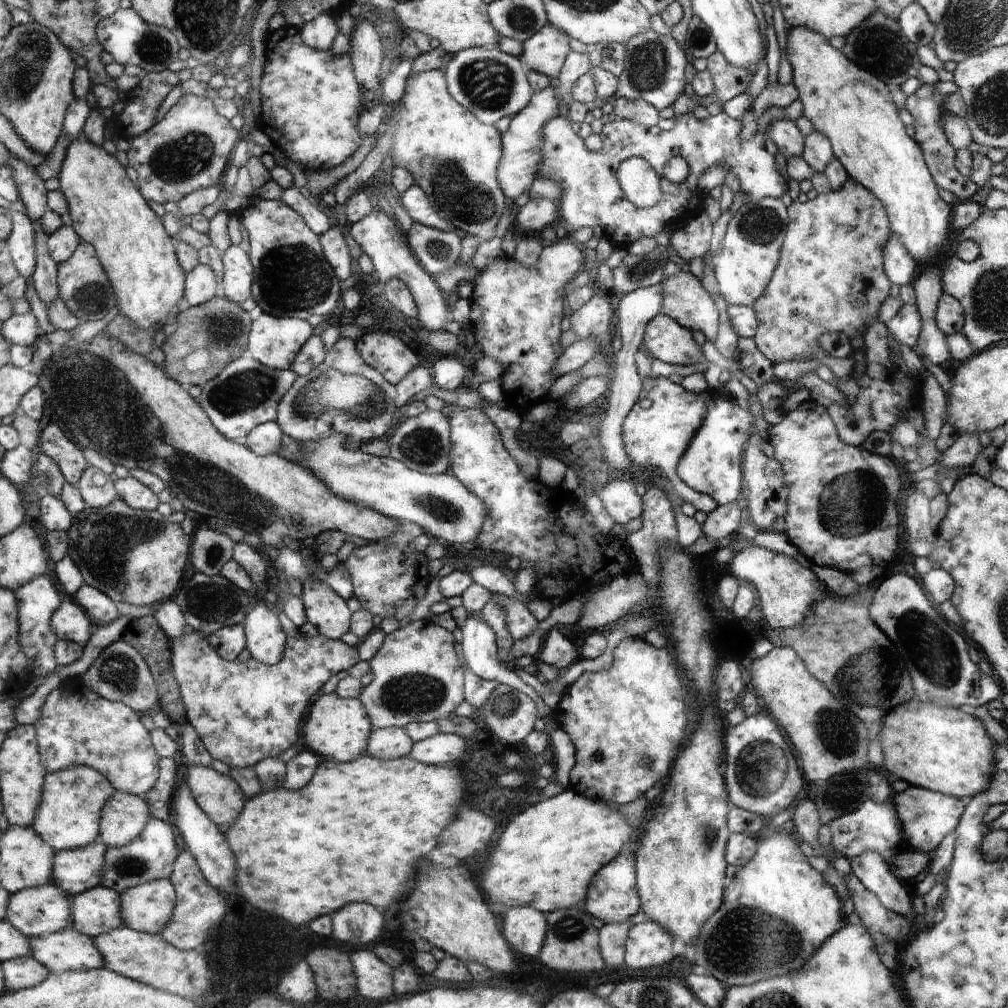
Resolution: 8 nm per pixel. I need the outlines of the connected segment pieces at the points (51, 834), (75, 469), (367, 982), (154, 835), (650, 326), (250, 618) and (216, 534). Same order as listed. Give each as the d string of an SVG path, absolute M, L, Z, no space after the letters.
M76 763L49 773L34 828L58 851L88 846L101 836L101 820L107 804L118 789L103 772L90 765Z
M49 424L41 436L38 453L51 456L61 466L68 481L80 486L81 478L90 466L85 450L80 450L58 424Z
M352 951L354 972L358 975L358 992L370 1000L388 1000L392 996L392 968L372 951Z
M153 819L148 823L140 838L123 847L109 847L106 857L103 885L114 888L122 894L131 888L160 879L171 879L180 856L174 828L168 821Z
M663 312L646 325L643 342L654 357L668 364L689 365L704 361L702 348L696 338L692 338L692 331L688 332L685 326Z
M257 600L253 609L243 620L246 646L251 657L267 665L273 665L285 656L286 634L278 622L278 616L266 606L263 600Z
M199 528L192 538L191 561L200 572L215 577L235 558L235 546L238 543L218 528Z

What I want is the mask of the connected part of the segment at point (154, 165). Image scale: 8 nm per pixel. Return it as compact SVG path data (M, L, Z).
M186 93L161 121L131 141L128 158L130 165L134 166L139 173L137 183L150 202L159 202L163 205L166 202L178 204L198 189L222 185L230 156L232 156L238 140L240 140L240 132L232 126L229 118L218 112L215 101L205 95Z

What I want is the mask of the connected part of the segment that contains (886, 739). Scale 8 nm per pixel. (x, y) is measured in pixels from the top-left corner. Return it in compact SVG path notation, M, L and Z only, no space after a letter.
M918 699L891 708L881 718L876 739L883 750L883 764L891 774L906 779L910 785L965 801L990 786L995 771L995 742L990 740L978 718L954 707L922 704Z

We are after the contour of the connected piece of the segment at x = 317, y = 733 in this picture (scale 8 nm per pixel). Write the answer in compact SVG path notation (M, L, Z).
M323 693L311 704L303 724L306 746L320 758L334 759L343 763L352 762L368 750L370 721L359 698L346 699L338 693Z

